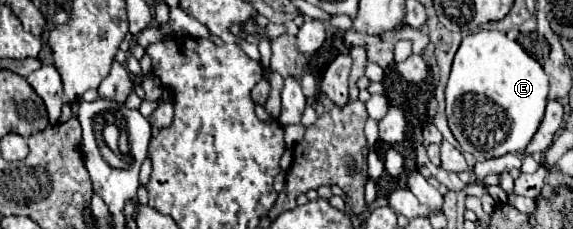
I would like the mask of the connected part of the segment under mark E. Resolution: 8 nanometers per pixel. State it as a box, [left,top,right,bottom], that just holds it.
[447,31,549,161]

